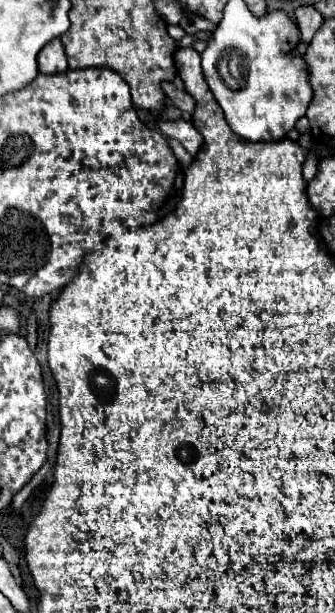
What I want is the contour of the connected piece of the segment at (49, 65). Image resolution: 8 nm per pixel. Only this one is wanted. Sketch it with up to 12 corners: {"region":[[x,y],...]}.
{"region":[[60,39],[38,53],[38,71],[54,75],[68,71]]}

